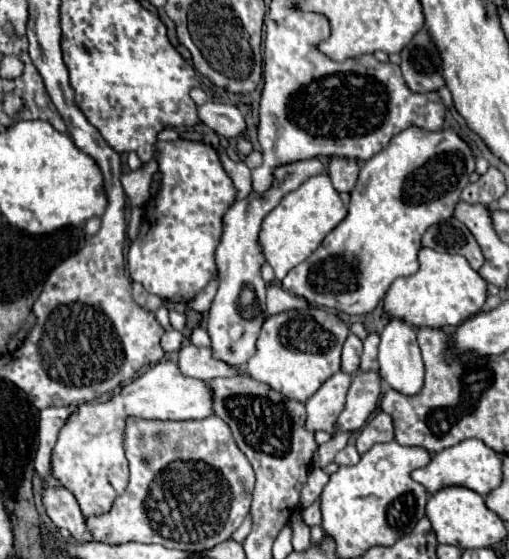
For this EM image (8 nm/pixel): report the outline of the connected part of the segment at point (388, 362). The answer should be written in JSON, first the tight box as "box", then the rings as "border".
{"box":[379,317,425,395],"border":[[[391,317],[385,329],[381,331],[381,343],[379,343],[379,375],[381,379],[405,395],[415,395],[423,387],[423,375],[425,365],[421,359],[421,351],[417,345],[417,333],[415,327],[409,325],[401,317]]]}

